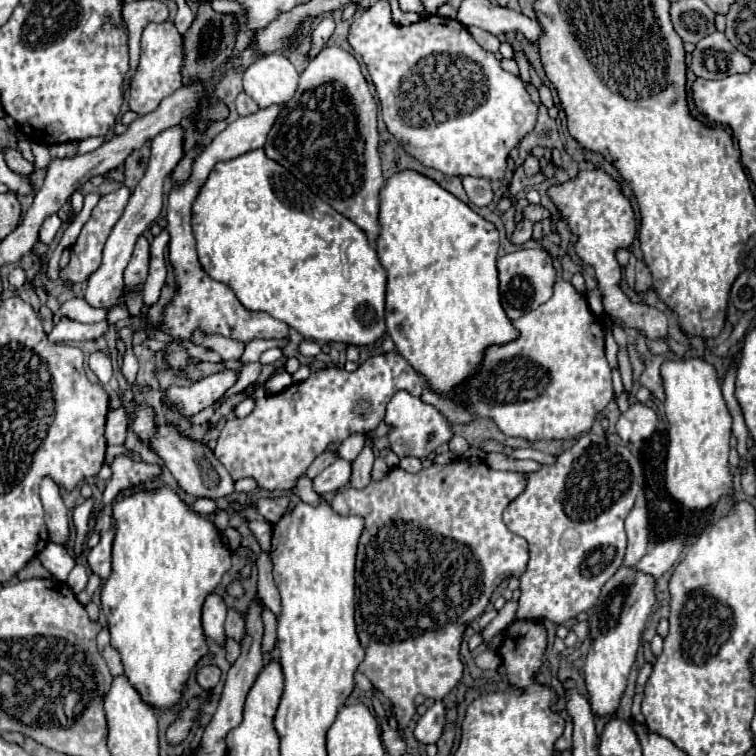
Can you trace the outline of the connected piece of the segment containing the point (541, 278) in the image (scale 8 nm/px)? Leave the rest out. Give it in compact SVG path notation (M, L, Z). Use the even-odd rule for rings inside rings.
M518 249L514 253L500 257L498 275L500 275L500 299L506 309L506 315L512 321L546 303L552 297L552 289L556 283L556 269L552 265L552 255L544 249Z

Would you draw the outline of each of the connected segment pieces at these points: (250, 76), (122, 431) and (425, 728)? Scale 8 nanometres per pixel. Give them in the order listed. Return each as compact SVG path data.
M270 53L254 61L244 71L244 91L260 105L284 105L296 91L298 71L280 53Z
M123 406L108 412L105 439L108 446L123 444L128 433L128 415Z
M436 701L428 711L426 715L420 717L416 729L414 729L414 735L420 743L428 745L428 743L438 743L438 739L442 737L442 731L444 731L444 723L446 723L446 713L448 713L448 707L444 701Z

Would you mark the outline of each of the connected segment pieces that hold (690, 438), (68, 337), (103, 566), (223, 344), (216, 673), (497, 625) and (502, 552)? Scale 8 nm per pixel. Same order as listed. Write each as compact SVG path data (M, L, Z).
M702 359L664 361L662 379L666 391L668 445L666 456L666 489L670 495L692 511L710 509L724 497L734 497L734 481L728 463L732 415L722 399L716 371Z
M62 319L50 333L48 339L52 343L68 343L68 341L88 341L94 337L102 337L106 335L110 323L108 319L92 323L92 325L84 325L84 323L76 323L76 321L68 321Z
M108 529L100 535L100 543L90 551L88 555L88 565L90 569L100 575L104 581L108 579L112 571L112 541L114 541L114 529Z
M196 331L192 335L192 343L194 345L206 345L206 347L214 349L224 361L236 359L244 351L244 343L240 343L240 341L234 341L234 339L228 339L228 337L222 337L222 335L204 335L200 331Z
M212 665L212 667L202 667L198 671L198 683L200 683L202 689L210 691L212 687L218 685L218 681L220 681L220 669L218 667Z
M508 601L508 603L498 611L496 619L482 631L482 635L484 635L484 643L486 643L486 645L490 643L490 639L492 639L498 631L506 629L506 627L514 621L514 613L516 613L516 603L514 603L514 601Z
M454 461L448 465L432 465L428 469L422 469L418 473L408 473L400 467L390 469L388 477L382 481L372 481L368 487L364 489L340 489L338 493L334 493L334 497L330 497L330 505L336 513L340 515L358 515L364 519L366 527L362 531L360 543L358 543L358 553L356 553L356 627L358 627L358 637L362 647L366 649L366 659L360 663L358 671L364 673L378 691L382 691L394 705L396 711L396 719L398 719L398 727L402 731L402 727L412 719L412 715L416 713L414 707L414 697L418 693L426 695L426 697L434 697L434 699L442 699L446 697L462 679L464 673L464 665L460 661L460 643L464 637L466 627L484 613L494 589L508 577L520 577L526 569L526 561L528 561L528 543L514 535L512 531L508 531L508 527L502 521L502 511L506 509L506 505L518 497L524 489L524 477L520 473L512 473L512 471L496 471L484 463L480 465L468 465L464 461Z

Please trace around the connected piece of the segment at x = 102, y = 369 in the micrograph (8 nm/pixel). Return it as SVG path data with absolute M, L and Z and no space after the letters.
M96 351L89 357L90 369L96 373L99 381L109 381L113 375L113 367L110 358L104 351Z

